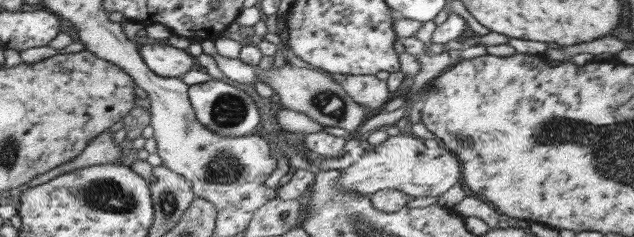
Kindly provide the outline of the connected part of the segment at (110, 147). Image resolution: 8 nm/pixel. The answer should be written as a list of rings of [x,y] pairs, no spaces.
[[[107,131],[98,136],[96,140],[93,140],[86,151],[81,153],[81,156],[77,156],[74,160],[61,164],[60,167],[43,173],[35,179],[31,179],[26,186],[33,188],[43,185],[57,177],[61,177],[61,175],[85,167],[92,167],[92,165],[120,164],[121,158],[119,158],[119,155],[121,155],[121,147],[113,143],[113,135]]]

